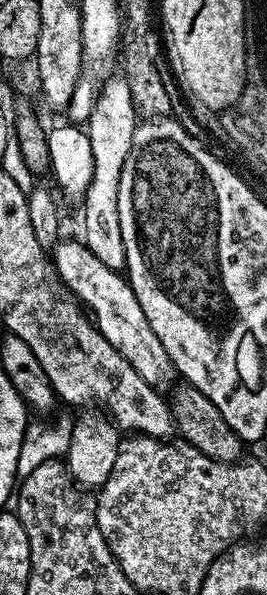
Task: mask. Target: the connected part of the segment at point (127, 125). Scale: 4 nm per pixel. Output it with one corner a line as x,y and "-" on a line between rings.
112,74
100,87
98,98
94,102
94,110
86,121
86,131
93,154
93,178
84,194
84,233
82,239
85,246
99,258
110,270
118,273
125,271
126,246
122,243
122,226
118,226
118,178
122,174
122,166
126,162
126,154
130,154
130,142
136,129
138,117
134,103
131,101
130,86
123,75

